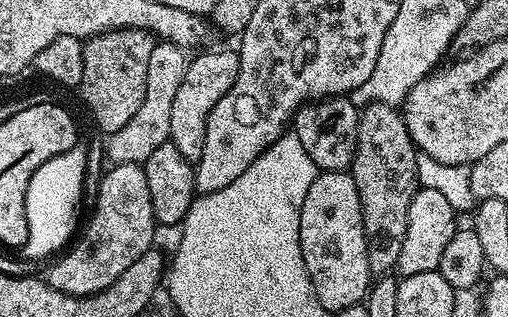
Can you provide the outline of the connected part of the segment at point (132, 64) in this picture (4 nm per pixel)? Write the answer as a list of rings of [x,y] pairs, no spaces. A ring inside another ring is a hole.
[[[110,29],[84,41],[80,97],[92,112],[96,125],[104,135],[126,127],[134,119],[146,95],[146,67],[150,67],[150,51],[157,38],[146,29]]]

